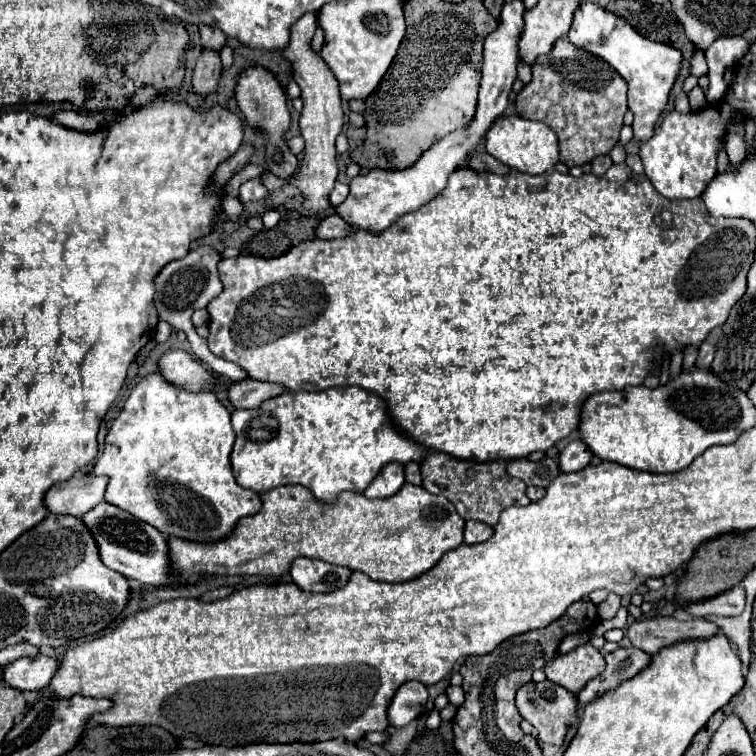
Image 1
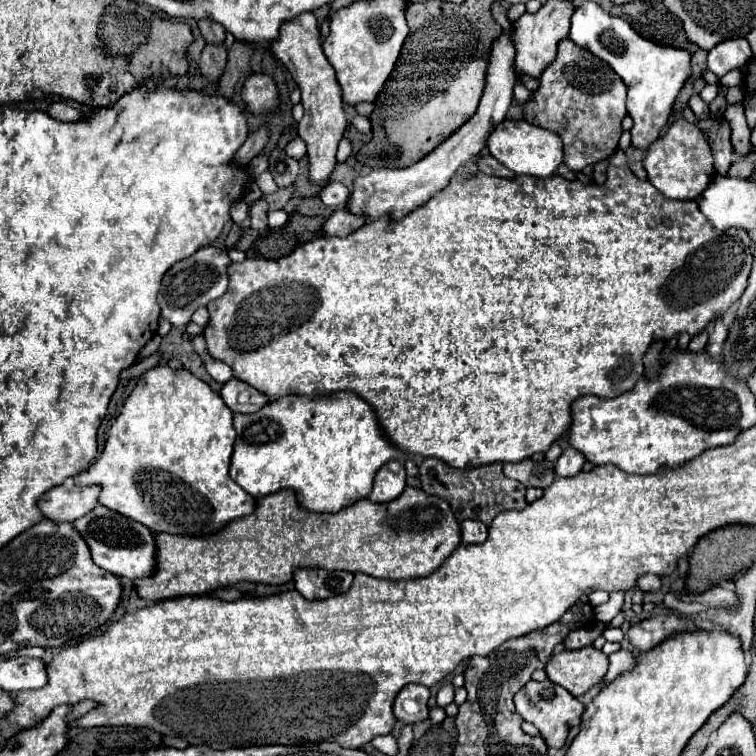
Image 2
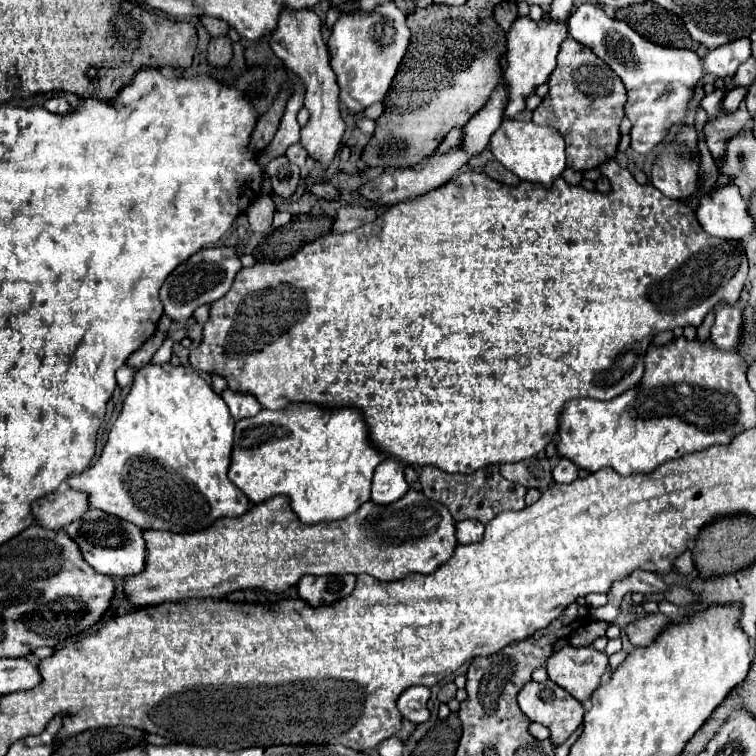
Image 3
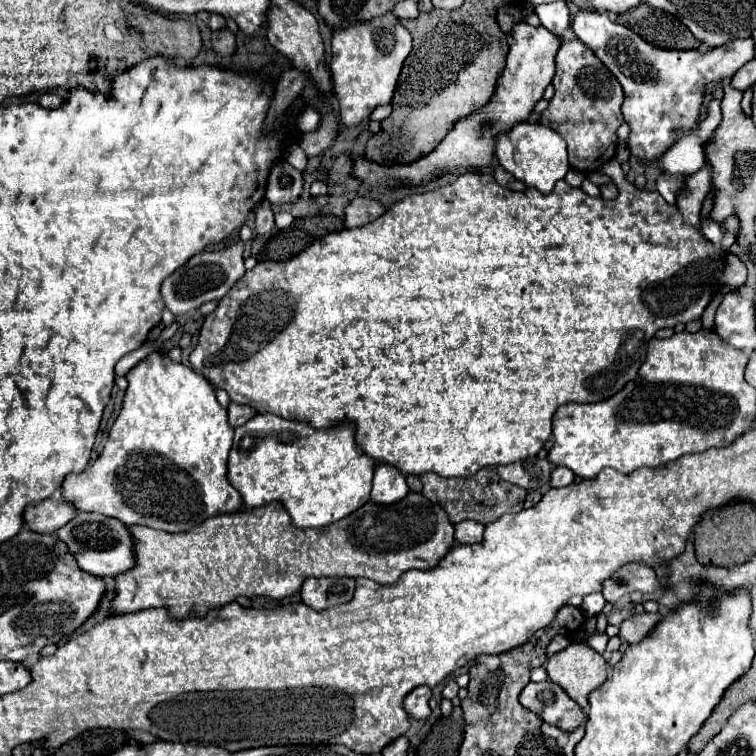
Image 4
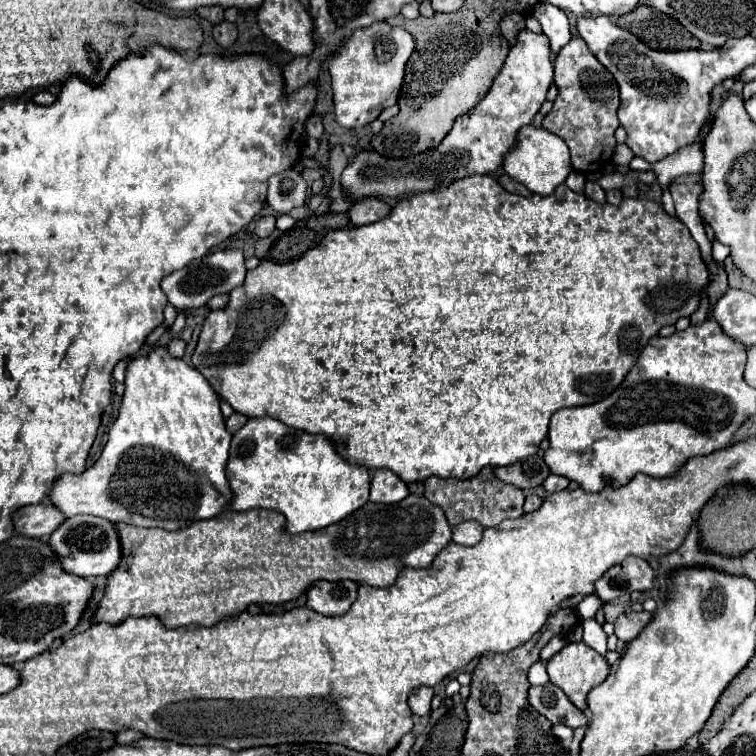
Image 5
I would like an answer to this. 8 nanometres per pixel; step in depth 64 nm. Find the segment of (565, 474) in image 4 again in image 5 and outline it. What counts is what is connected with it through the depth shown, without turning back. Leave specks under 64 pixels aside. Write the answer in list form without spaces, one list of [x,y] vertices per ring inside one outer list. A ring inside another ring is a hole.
[[[550,474],[550,476],[544,480],[546,494],[560,492],[560,490],[564,490],[568,484],[570,484],[570,480],[564,480],[564,476],[556,476],[556,474]]]

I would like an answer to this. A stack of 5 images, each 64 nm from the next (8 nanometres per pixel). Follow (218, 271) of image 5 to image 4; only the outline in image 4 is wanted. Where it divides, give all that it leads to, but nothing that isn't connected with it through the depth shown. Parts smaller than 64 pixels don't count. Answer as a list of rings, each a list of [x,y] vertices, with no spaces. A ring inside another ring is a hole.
[[[248,226],[240,228],[240,239],[234,246],[228,246],[224,250],[204,250],[196,256],[192,256],[184,266],[180,266],[176,272],[172,272],[164,282],[162,282],[162,298],[166,308],[174,316],[188,314],[190,310],[200,308],[204,302],[210,300],[220,300],[222,296],[228,294],[228,290],[244,276],[244,244],[252,237],[253,229]]]

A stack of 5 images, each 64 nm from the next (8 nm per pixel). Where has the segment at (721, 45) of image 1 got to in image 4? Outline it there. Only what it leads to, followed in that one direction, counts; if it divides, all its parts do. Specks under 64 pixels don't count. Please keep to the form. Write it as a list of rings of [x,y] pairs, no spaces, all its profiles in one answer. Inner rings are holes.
[[[580,10],[570,28],[620,80],[626,94],[622,114],[624,122],[630,126],[628,148],[642,160],[652,160],[666,152],[672,146],[670,142],[674,142],[676,128],[682,128],[684,132],[692,130],[698,122],[698,110],[704,102],[704,86],[708,82],[732,78],[754,58],[752,37],[728,42],[706,54],[700,54],[698,50],[664,50],[648,44],[630,28],[612,22],[608,14],[596,10]]]

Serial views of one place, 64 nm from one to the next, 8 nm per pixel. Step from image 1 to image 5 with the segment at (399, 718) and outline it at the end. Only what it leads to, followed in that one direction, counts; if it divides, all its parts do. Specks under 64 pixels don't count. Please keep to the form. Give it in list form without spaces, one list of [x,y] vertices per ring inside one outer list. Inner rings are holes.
[[[420,686],[416,688],[410,698],[408,698],[408,706],[412,710],[412,714],[418,714],[418,716],[426,716],[430,712],[430,700],[434,696],[434,690],[430,686]]]

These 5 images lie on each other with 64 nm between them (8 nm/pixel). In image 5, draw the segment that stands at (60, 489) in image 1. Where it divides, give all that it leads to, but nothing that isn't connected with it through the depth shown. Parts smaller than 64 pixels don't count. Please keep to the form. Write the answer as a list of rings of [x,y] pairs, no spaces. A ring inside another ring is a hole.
[[[40,502],[20,508],[14,516],[14,526],[16,534],[24,534],[30,538],[48,538],[64,520],[66,516],[56,510],[56,506],[52,506],[50,502]]]

